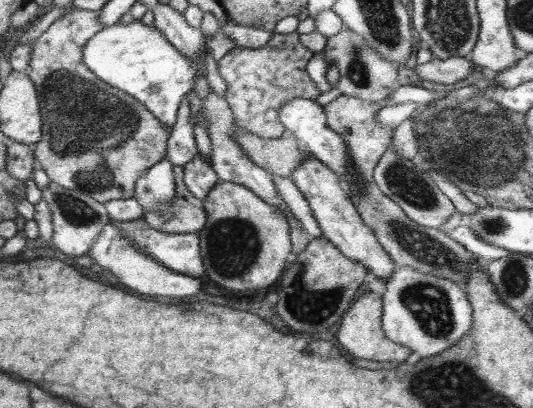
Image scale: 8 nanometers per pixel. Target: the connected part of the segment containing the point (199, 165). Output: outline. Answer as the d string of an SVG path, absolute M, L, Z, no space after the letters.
M200 152L182 167L186 188L197 198L204 200L209 191L220 181L209 162L205 162Z

